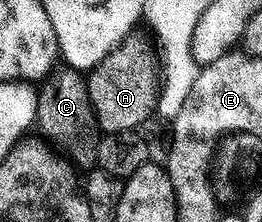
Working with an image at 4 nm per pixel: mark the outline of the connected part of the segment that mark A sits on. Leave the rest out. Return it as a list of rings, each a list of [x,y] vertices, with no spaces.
[[[126,37],[86,74],[86,78],[91,106],[104,134],[138,130],[143,127],[139,125],[156,116],[161,94],[161,57],[156,46],[151,46],[145,38]]]

